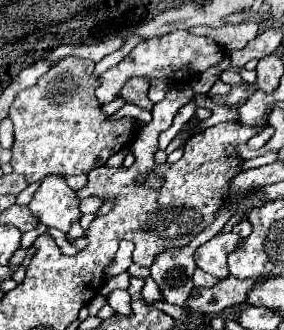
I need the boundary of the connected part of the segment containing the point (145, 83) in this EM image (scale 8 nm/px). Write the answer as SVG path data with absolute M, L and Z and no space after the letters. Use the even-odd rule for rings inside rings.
M132 78L124 84L124 88L118 92L118 96L124 98L128 104L136 104L144 110L152 110L154 102L150 102L150 98L148 98L148 88L150 88L148 78Z

